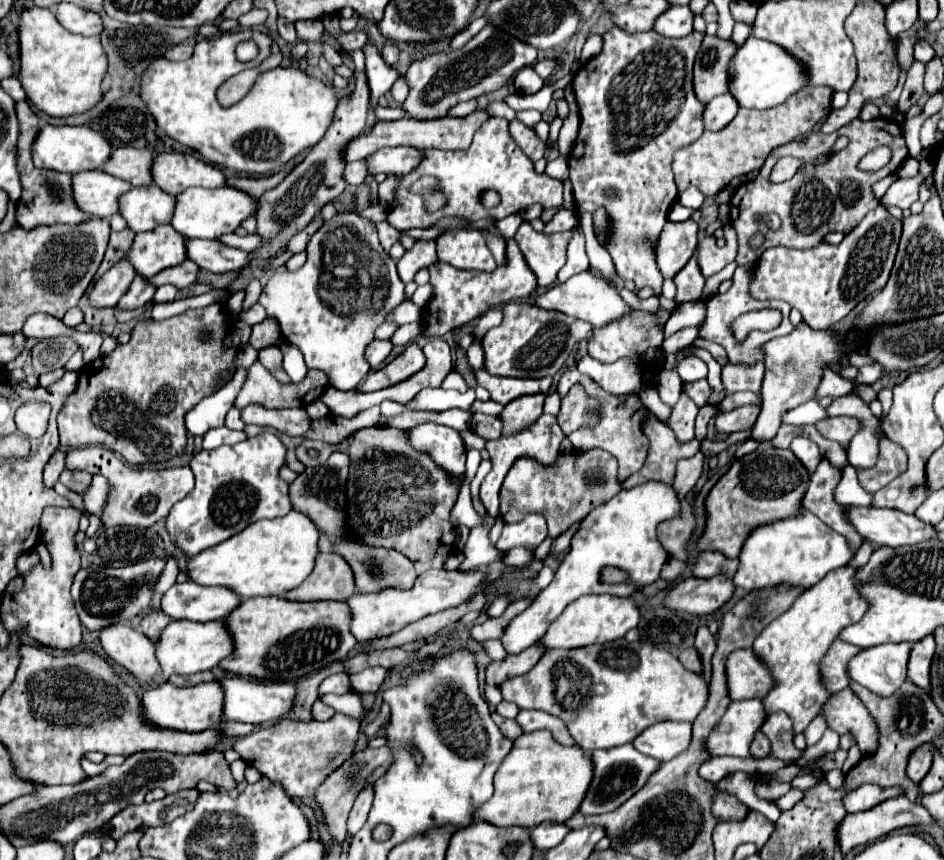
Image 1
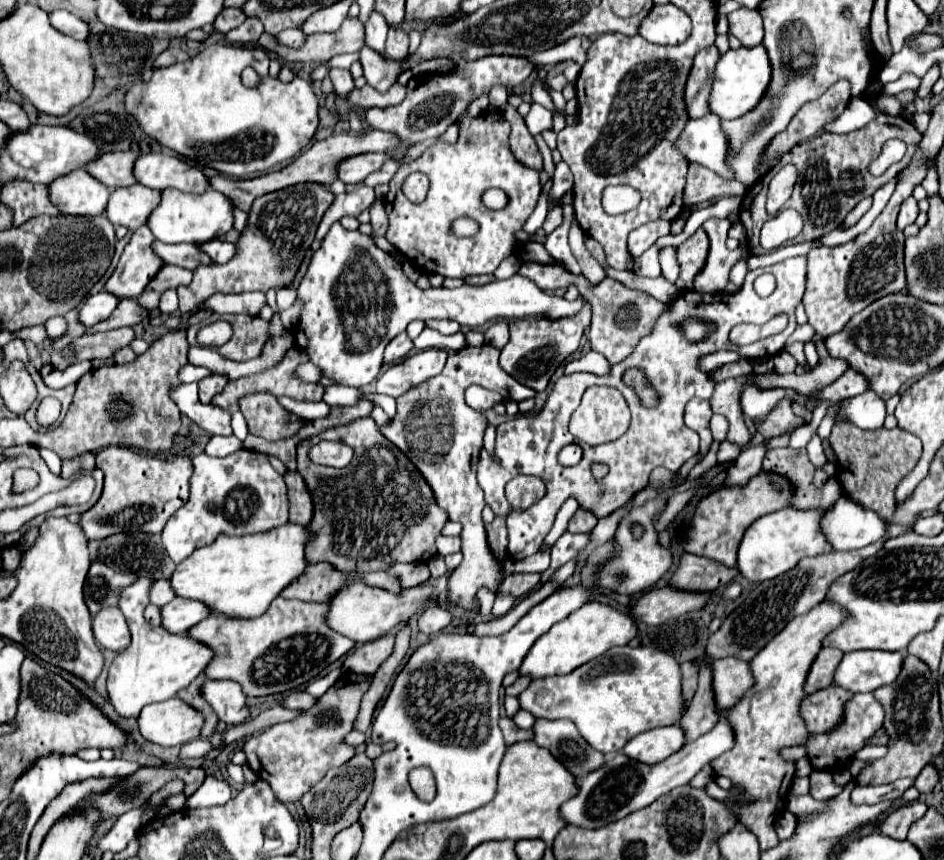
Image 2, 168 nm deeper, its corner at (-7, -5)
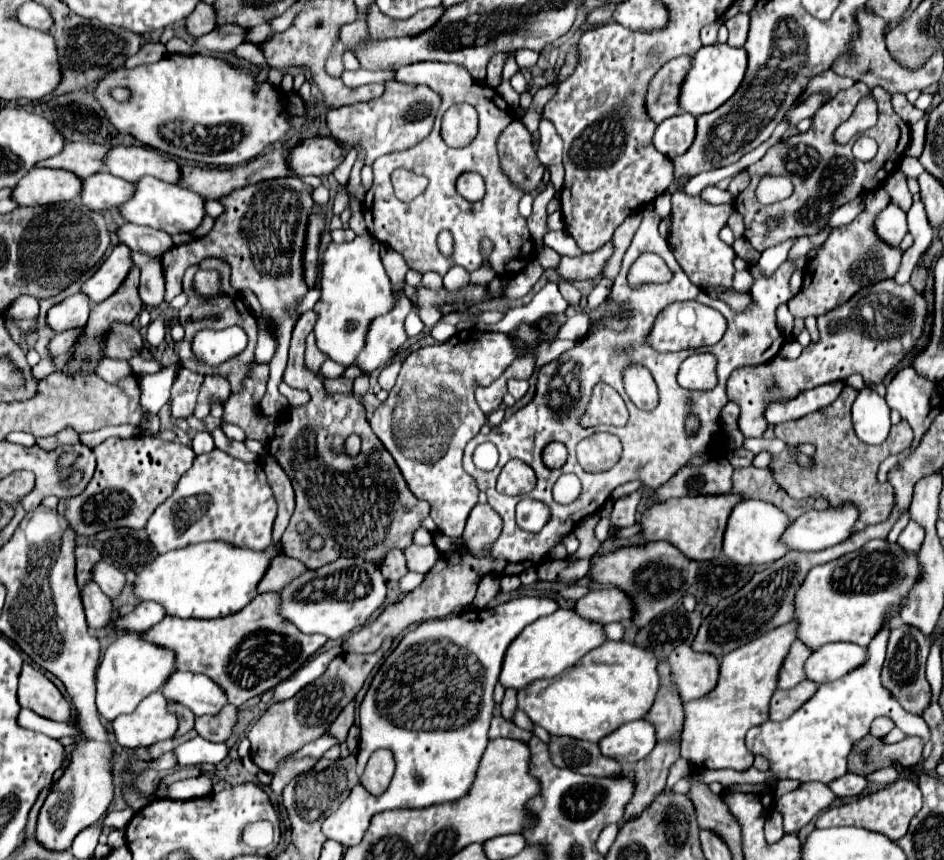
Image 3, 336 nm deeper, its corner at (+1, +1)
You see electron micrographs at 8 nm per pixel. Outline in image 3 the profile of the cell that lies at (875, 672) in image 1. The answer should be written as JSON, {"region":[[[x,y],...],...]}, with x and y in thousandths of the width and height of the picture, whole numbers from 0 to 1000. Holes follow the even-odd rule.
{"region":[[[874,749],[868,756],[859,758],[859,763],[853,770],[853,786],[855,791],[861,791],[863,795],[880,793],[901,777],[908,777],[912,767],[916,765],[916,753],[908,749]]]}

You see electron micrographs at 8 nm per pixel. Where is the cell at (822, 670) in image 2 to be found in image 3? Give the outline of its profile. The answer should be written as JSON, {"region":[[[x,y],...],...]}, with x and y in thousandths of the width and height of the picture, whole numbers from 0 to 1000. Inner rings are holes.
{"region":[[[840,744],[836,760],[829,767],[829,774],[825,779],[823,786],[823,800],[840,800],[842,795],[853,791],[853,781],[851,781],[851,772],[857,765],[859,756],[853,753],[853,749],[849,749],[849,744]]]}

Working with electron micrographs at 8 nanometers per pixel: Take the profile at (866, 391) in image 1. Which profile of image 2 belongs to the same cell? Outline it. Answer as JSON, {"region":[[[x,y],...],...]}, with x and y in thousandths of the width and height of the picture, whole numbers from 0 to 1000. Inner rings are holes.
{"region":[[[918,453],[910,460],[895,463],[889,470],[885,491],[899,491],[914,500],[929,500],[938,488],[938,465],[931,463],[925,453]]]}

